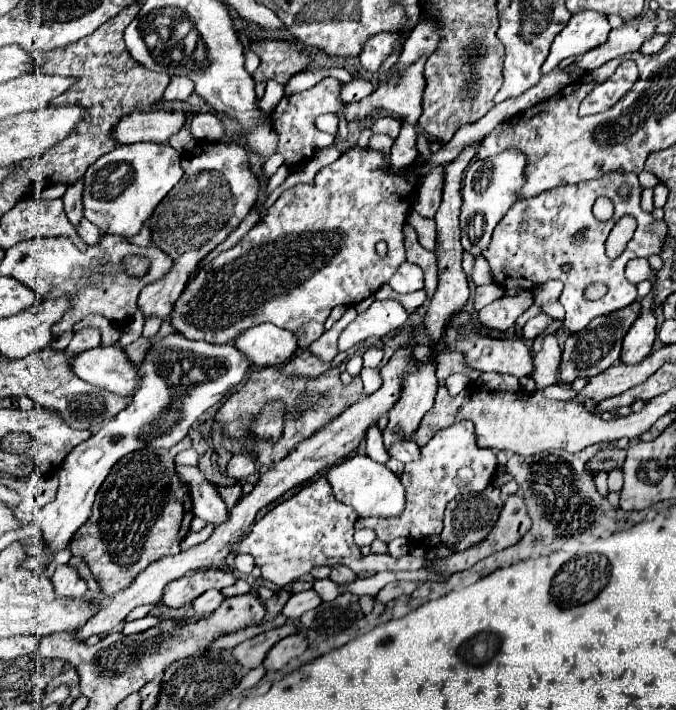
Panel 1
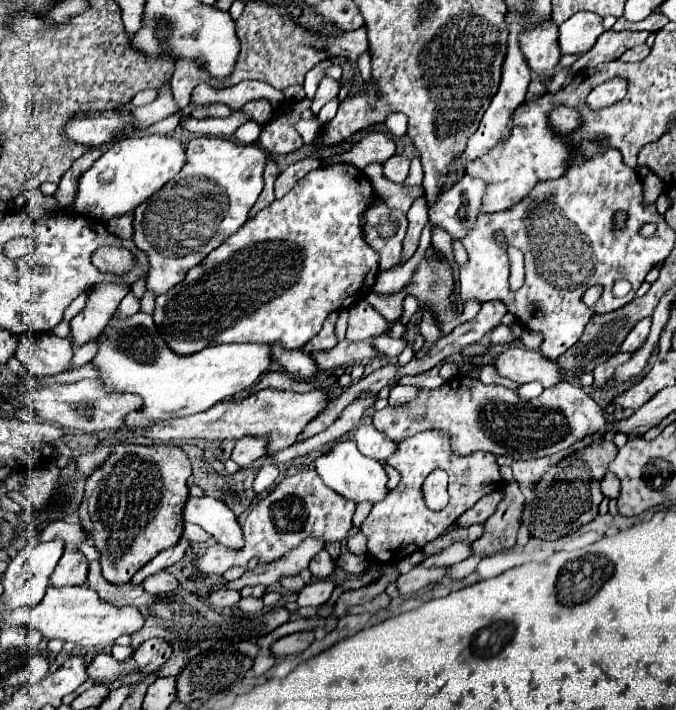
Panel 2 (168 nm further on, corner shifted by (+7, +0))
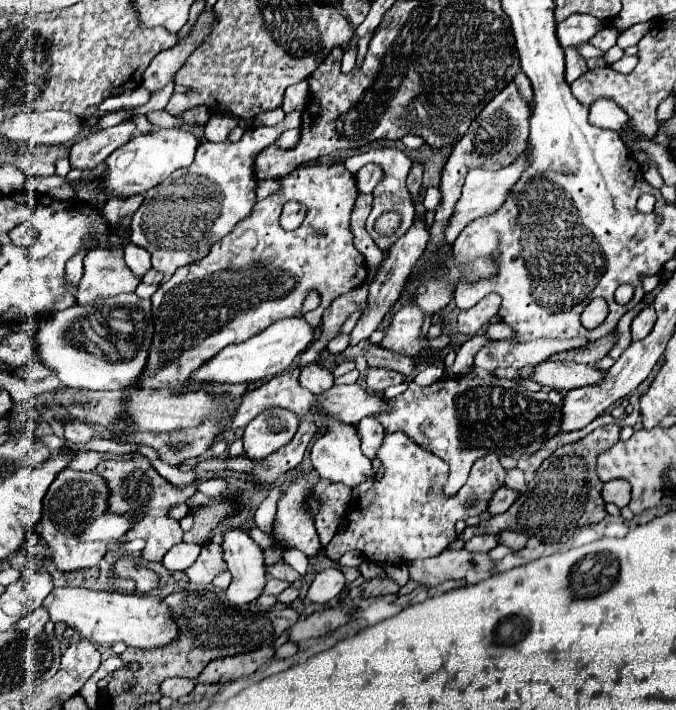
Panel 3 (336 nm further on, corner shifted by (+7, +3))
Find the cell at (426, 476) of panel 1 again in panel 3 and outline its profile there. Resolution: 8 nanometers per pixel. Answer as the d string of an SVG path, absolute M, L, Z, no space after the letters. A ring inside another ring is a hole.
M406 433L386 435L378 451L378 459L384 465L384 477L374 483L364 497L350 503L346 515L346 531L336 533L326 547L326 555L334 561L338 561L346 551L352 549L362 551L370 561L390 565L440 555L444 547L458 535L454 523L458 519L468 519L484 513L494 491L504 485L506 473L498 457L490 453L472 465L468 481L456 495L444 497L448 463L416 445L416 441L408 439ZM472 497L476 497L478 501L474 507L468 507L466 503L472 501Z

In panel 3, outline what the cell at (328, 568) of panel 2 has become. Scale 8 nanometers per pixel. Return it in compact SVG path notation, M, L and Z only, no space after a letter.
M302 473L300 479L286 491L286 495L278 501L278 513L274 523L274 539L284 547L296 547L304 551L308 557L316 557L322 551L318 541L314 519L302 511L304 497L318 483L316 473Z

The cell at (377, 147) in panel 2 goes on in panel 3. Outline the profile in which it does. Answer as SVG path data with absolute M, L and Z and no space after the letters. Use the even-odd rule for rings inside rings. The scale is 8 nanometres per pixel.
M374 147L374 149L370 149L370 151L366 151L366 153L358 153L358 155L354 155L354 157L348 157L348 159L344 159L342 161L344 165L346 165L346 169L352 169L352 171L356 171L356 169L360 169L360 167L364 167L366 163L376 163L376 165L380 165L382 169L384 169L384 179L380 181L380 185L374 189L374 205L372 205L372 213L370 213L370 217L368 217L368 221L366 221L366 229L368 229L368 233L372 235L372 239L376 241L376 245L382 249L382 251L388 251L392 245L394 245L394 241L412 225L412 219L414 219L414 205L412 205L412 201L410 201L410 195L408 195L408 189L406 189L406 175L408 175L408 171L410 171L410 167L412 167L412 161L406 157L406 153L404 151L400 151L398 147ZM384 211L398 211L400 215L402 215L402 227L400 227L400 233L396 233L396 235L392 235L392 237L380 237L376 231L374 231L374 221L378 219L378 215L380 213L384 213Z

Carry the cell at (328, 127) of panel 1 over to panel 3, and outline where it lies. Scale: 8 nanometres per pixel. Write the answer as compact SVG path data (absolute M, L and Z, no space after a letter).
M293 111L285 116L284 121L276 127L250 127L244 137L238 143L222 141L212 143L204 141L196 149L196 159L190 167L178 169L172 173L166 181L156 185L154 189L144 193L144 201L138 207L138 211L132 215L132 235L130 241L142 249L146 249L152 255L152 269L164 273L166 277L172 277L178 267L190 265L194 261L200 261L208 255L210 247L218 243L222 237L226 237L238 221L246 219L252 213L252 207L256 203L256 177L254 177L254 159L256 155L268 147L282 131L298 129L302 123L302 112Z

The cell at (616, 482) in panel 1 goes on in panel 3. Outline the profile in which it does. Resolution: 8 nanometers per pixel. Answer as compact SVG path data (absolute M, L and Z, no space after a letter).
M624 479L606 481L602 487L602 497L606 503L614 503L616 507L624 507L630 501L630 485Z

